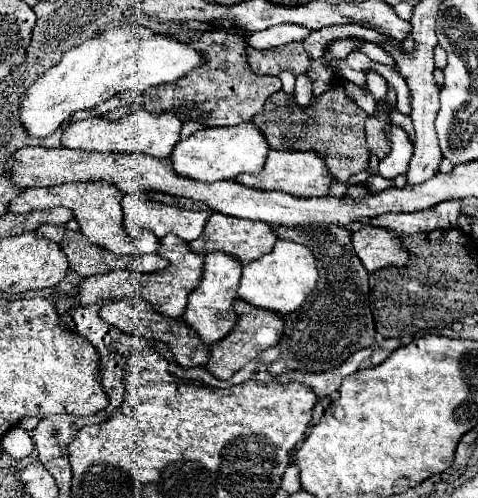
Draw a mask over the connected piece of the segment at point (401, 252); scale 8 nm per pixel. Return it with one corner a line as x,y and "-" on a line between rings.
375,225
355,227
353,247
369,273
383,267
405,267
409,263
409,251
403,247
401,239
397,239
397,233
391,229

